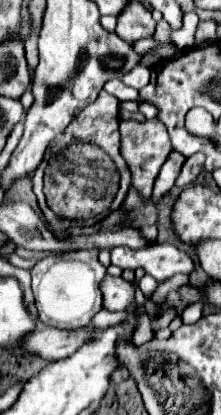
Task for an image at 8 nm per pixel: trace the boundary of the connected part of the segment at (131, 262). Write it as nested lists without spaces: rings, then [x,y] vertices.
[[[154,243],[152,247],[140,251],[132,251],[130,247],[114,247],[110,253],[112,265],[118,265],[120,269],[142,267],[158,283],[170,279],[172,275],[178,273],[190,275],[194,271],[192,257],[172,243]]]

